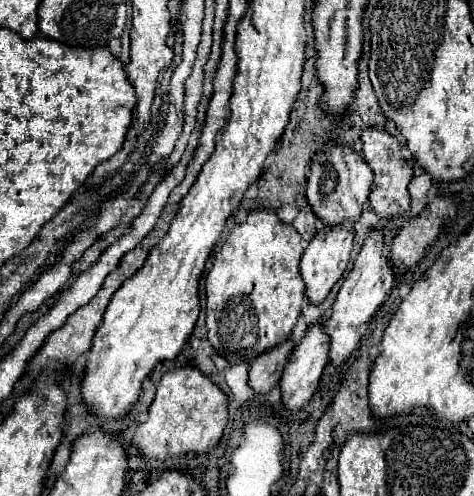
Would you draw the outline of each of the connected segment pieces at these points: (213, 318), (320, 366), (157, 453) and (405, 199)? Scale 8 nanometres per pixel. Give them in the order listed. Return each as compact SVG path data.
M252 210L246 222L238 224L228 240L224 242L222 250L216 254L212 268L206 274L206 326L208 326L208 340L214 346L214 352L226 358L230 364L252 360L284 340L290 338L292 328L296 326L302 314L304 302L304 282L298 272L298 262L304 254L304 244L300 234L278 220L272 210Z
M312 326L302 342L292 350L288 362L286 362L286 368L284 368L284 374L280 378L280 392L282 392L282 404L292 410L292 412L300 412L308 402L310 398L314 396L318 384L320 384L320 376L324 372L324 366L326 366L326 360L328 360L328 336L324 334L322 326Z
M194 366L168 370L160 378L156 388L158 390L150 406L150 416L144 424L136 428L132 440L132 444L138 448L138 454L150 464L162 464L168 456L214 450L228 422L226 394Z
M368 128L362 132L362 150L364 150L364 160L374 172L374 186L370 192L370 204L372 210L384 218L392 220L396 216L404 216L410 212L410 194L408 194L408 184L412 180L412 168L410 164L402 158L400 154L400 144L398 138L390 136L386 130L378 128Z

